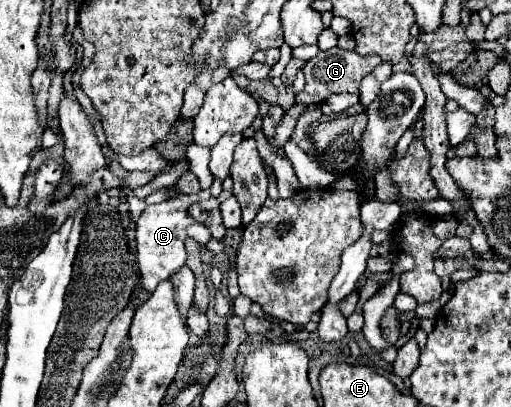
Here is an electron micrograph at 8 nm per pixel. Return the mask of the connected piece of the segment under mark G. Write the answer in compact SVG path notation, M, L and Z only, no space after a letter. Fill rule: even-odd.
M331 48L325 52L319 52L315 58L311 58L305 68L305 88L297 94L297 104L307 104L307 106L319 106L321 102L325 102L331 94L341 94L341 92L349 92L349 94L359 94L359 82L365 74L369 74L377 64L381 62L381 58L377 58L377 54L367 54L361 56L357 52L347 52L341 48Z

